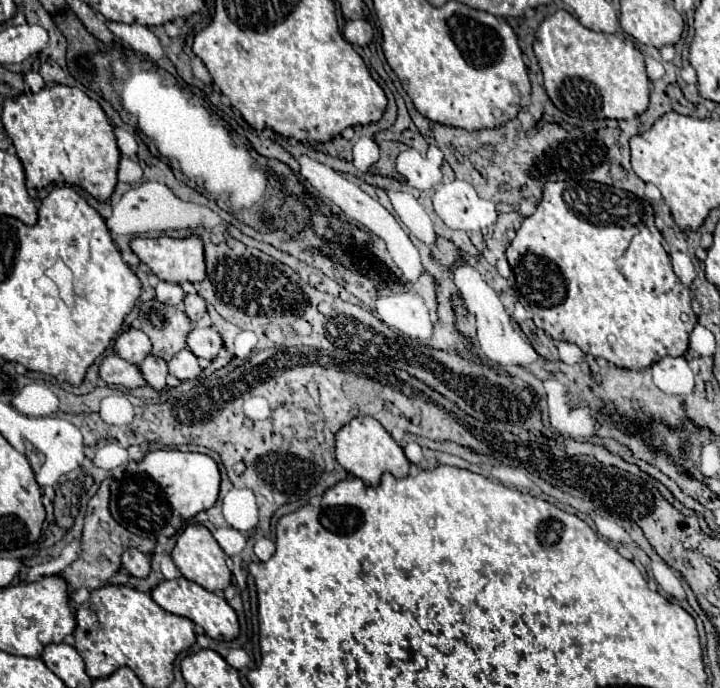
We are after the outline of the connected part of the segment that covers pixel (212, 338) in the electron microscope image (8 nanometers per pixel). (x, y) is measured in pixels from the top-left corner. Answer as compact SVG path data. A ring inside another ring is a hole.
M193 327L191 335L187 337L187 347L199 359L215 359L223 347L223 339L213 327Z

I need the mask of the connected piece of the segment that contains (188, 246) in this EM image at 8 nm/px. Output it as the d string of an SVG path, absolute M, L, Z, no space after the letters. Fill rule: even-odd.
M195 235L185 237L185 239L171 239L171 237L159 237L159 239L135 237L131 241L131 249L163 281L171 281L171 283L191 281L191 283L195 283L195 281L203 281L205 279L203 241L199 237L195 237Z

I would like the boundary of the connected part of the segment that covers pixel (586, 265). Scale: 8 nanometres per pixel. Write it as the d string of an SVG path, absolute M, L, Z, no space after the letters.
M547 181L543 189L541 203L537 205L537 211L531 217L525 217L521 221L521 227L517 229L517 237L513 243L507 247L507 261L515 273L515 283L517 283L517 293L519 301L529 307L531 313L537 313L543 319L543 329L547 335L553 339L561 339L567 343L575 343L583 353L589 353L593 357L601 357L617 367L625 369L645 369L651 363L671 355L671 357L681 357L687 347L689 347L689 333L697 323L697 317L692 309L692 293L689 287L679 281L679 277L673 273L671 259L667 251L661 245L661 233L653 223L653 209L645 199L639 199L637 195L609 187L603 183L575 183L575 181Z

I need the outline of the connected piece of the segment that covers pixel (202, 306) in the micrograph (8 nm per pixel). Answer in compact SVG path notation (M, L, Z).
M185 295L185 299L183 299L183 307L185 307L185 313L187 313L187 317L195 323L195 321L199 321L203 315L205 315L205 311L207 311L207 303L205 303L205 299L201 297L201 295Z

